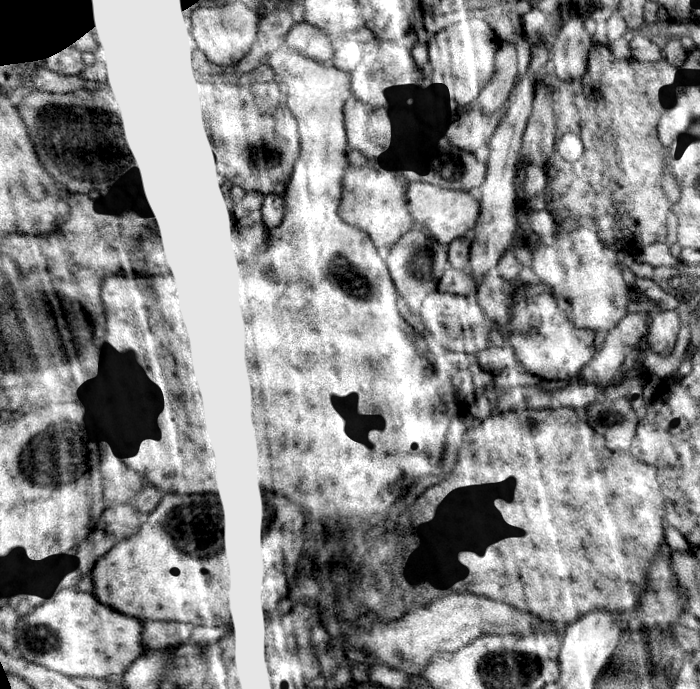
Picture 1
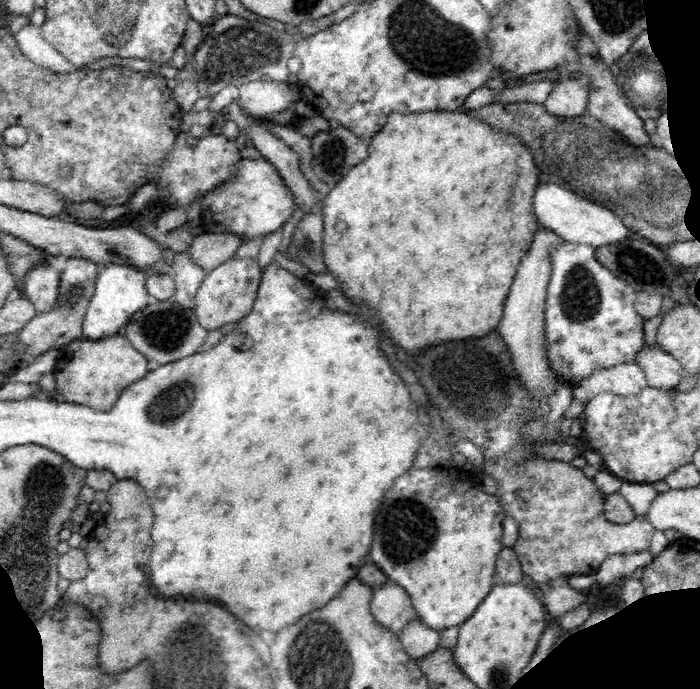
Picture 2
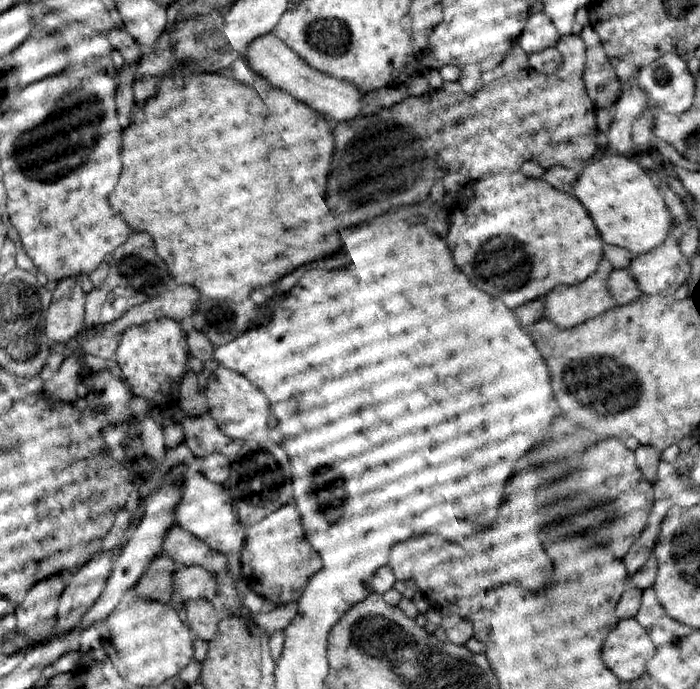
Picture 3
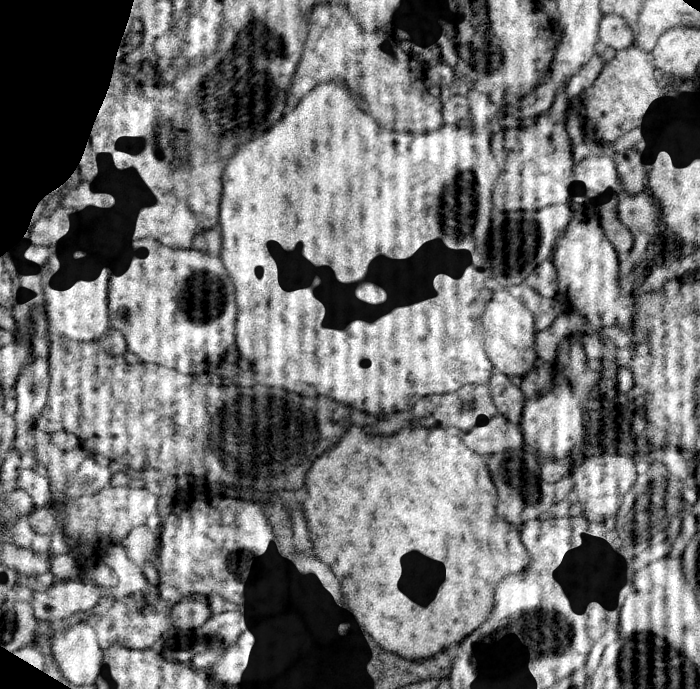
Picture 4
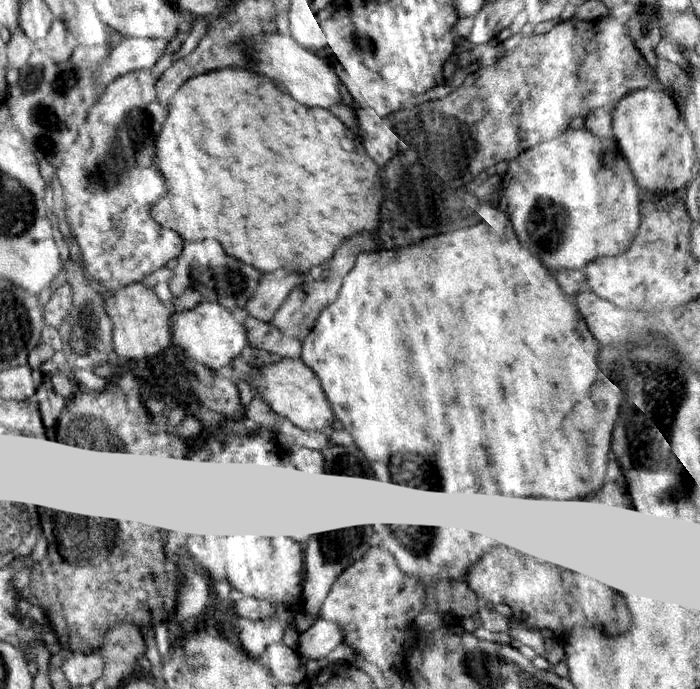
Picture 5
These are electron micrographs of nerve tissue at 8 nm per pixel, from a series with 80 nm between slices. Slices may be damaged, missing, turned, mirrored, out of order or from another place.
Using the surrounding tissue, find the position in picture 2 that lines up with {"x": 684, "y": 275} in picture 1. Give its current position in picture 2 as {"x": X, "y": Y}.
{"x": 202, "y": 68}

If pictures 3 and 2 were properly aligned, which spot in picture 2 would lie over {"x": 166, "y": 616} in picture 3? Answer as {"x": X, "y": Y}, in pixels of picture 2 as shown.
{"x": 5, "y": 282}

